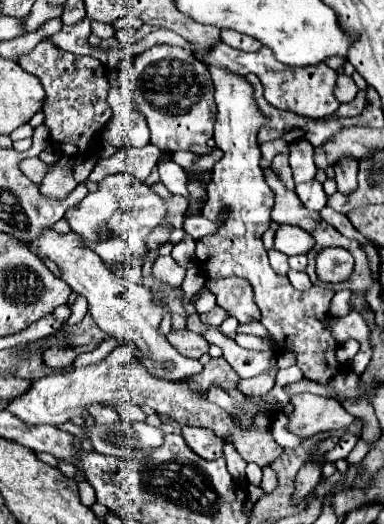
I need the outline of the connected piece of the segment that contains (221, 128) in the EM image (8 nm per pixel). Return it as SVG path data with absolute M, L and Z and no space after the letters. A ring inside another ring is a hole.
M209 65L209 71L215 83L217 103L215 143L223 151L223 157L213 167L213 181L207 187L207 203L203 207L203 215L209 221L219 223L219 229L215 235L207 235L197 241L197 265L207 279L223 279L233 275L247 279L253 287L255 305L261 311L263 325L275 343L275 353L295 351L297 365L303 371L305 379L327 383L329 377L337 375L337 371L343 369L335 357L337 343L329 333L331 315L327 309L335 293L323 287L311 287L303 293L295 291L287 277L277 275L271 269L261 239L269 229L275 203L275 195L269 189L259 165L261 151L257 143L257 133L263 125L269 123L269 117L257 107L253 85L243 75L225 71L219 65Z

